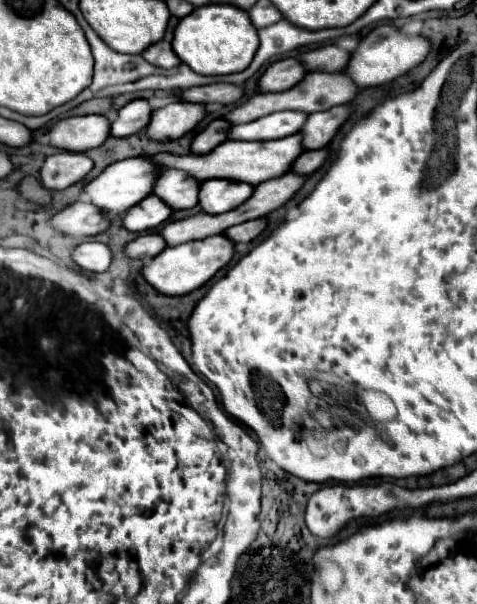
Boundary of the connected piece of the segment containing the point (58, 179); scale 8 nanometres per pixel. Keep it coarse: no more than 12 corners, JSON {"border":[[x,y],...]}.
{"border":[[61,151],[45,159],[41,181],[67,189],[93,169],[85,153]]}

